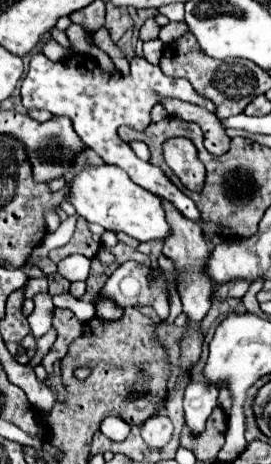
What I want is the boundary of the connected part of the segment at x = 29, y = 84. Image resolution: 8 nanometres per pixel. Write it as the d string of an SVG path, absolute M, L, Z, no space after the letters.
M37 53L31 57L29 63L29 73L21 83L21 99L27 109L47 109L53 115L65 115L73 121L73 129L77 135L109 165L117 165L123 169L137 185L147 189L149 193L169 201L183 217L191 219L201 227L201 231L211 239L211 243L221 243L221 239L213 239L219 235L219 227L215 223L203 221L197 205L193 199L189 199L183 191L179 191L163 173L161 169L149 165L147 161L141 161L131 147L119 139L117 129L121 125L131 125L135 129L145 129L149 125L149 111L153 105L161 103L161 99L173 97L181 101L189 101L195 105L215 112L215 105L209 99L199 97L193 93L193 87L185 79L175 79L175 77L165 77L157 65L151 65L143 57L133 57L131 59L131 73L121 75L117 69L113 71L103 71L99 63L91 55L75 53L71 57L65 57L61 61L51 61L43 53Z

